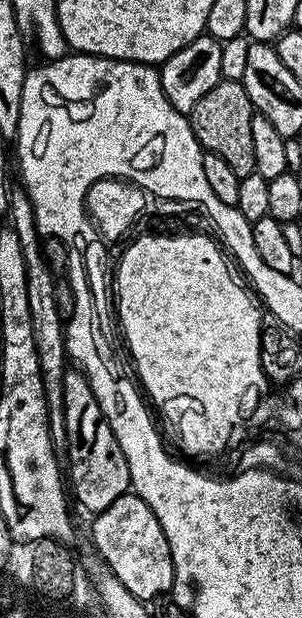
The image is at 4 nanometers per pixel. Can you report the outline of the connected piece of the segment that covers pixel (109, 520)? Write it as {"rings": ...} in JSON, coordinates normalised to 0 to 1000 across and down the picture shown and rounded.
{"rings":[[[424,798],[387,804],[387,811],[374,811],[374,817],[361,817],[361,824],[325,828],[305,840],[315,841],[301,846],[301,872],[315,877],[318,888],[328,890],[318,892],[325,903],[344,905],[361,914],[361,921],[374,921],[387,940],[401,940],[401,947],[414,947],[414,953],[427,953],[427,960],[440,960],[440,966],[497,972],[579,950],[579,916],[573,901],[560,895],[560,875],[546,875],[546,862],[520,843],[507,824],[493,824],[493,817],[467,803]]]}

